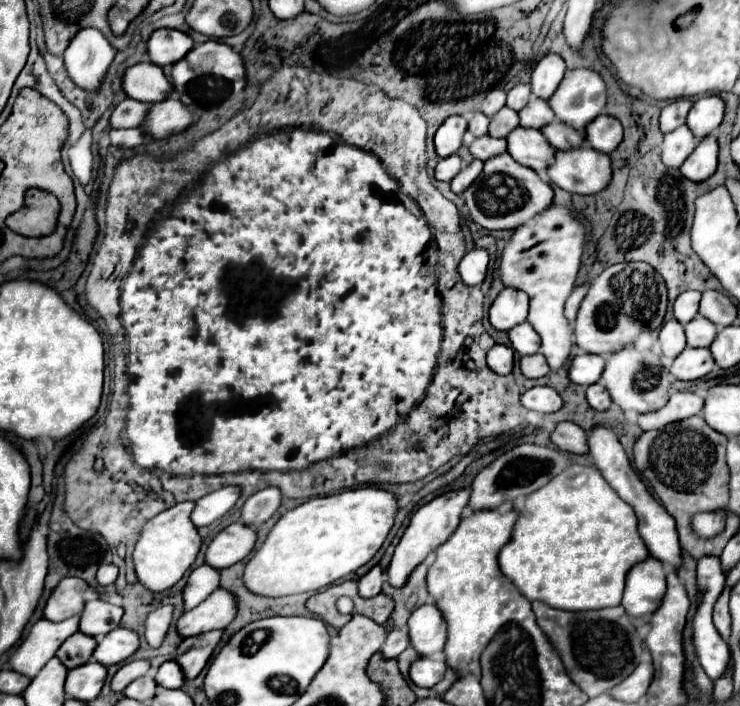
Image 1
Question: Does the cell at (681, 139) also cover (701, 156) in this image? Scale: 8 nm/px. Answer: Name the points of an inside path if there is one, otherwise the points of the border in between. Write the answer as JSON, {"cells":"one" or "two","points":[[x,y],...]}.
{"cells":"two","points":[[679,169],[698,146],[699,140]]}

